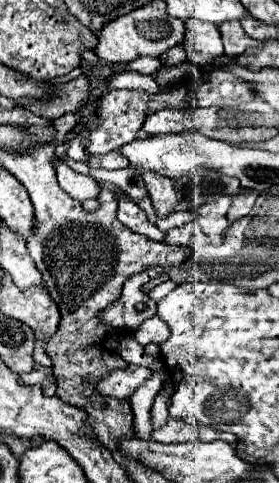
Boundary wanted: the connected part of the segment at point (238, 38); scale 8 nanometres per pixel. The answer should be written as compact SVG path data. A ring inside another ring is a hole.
M237 20L223 22L217 28L219 28L219 34L223 38L227 56L239 56L239 54L243 54L243 50L247 50L251 46L259 46L259 40L249 38Z

